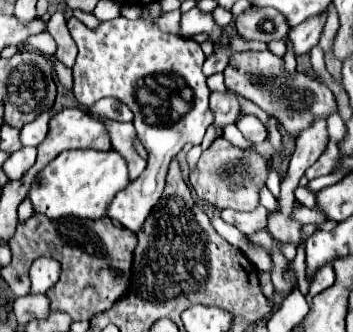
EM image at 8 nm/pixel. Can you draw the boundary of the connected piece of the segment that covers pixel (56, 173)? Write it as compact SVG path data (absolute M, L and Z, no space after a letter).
M114 149L62 151L36 175L28 197L34 205L34 211L40 211L50 219L58 219L66 215L74 215L80 219L102 219L106 217L106 209L114 199L114 195L126 189L128 183L130 179L128 179L126 161Z

